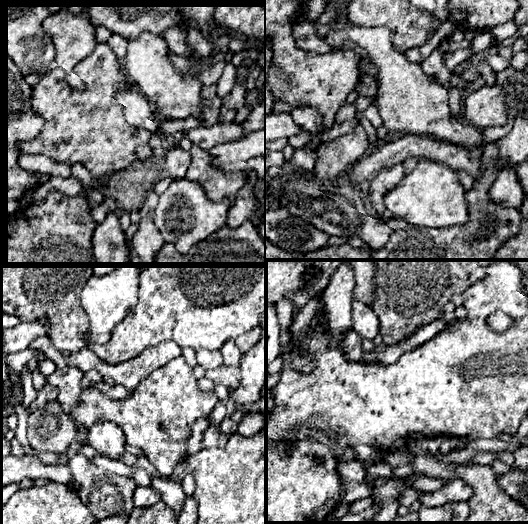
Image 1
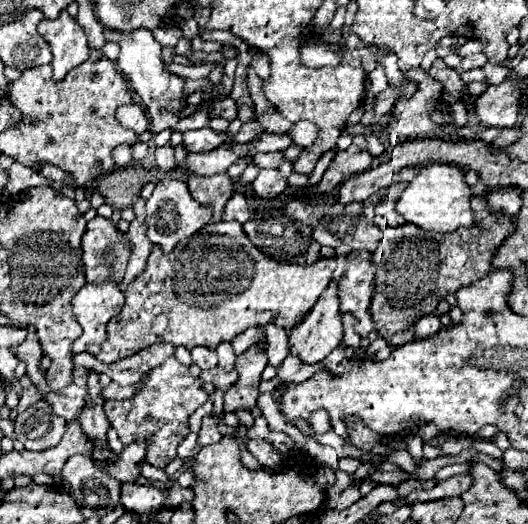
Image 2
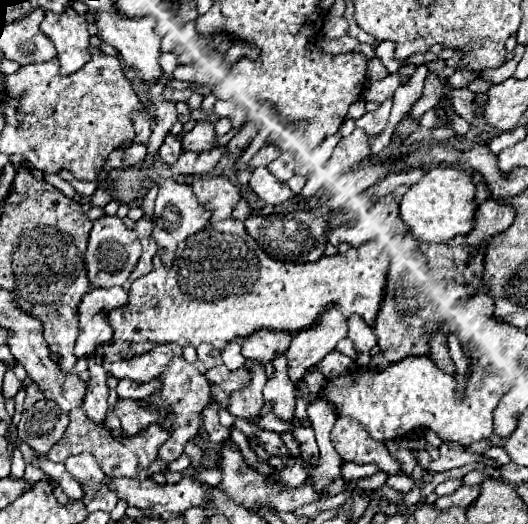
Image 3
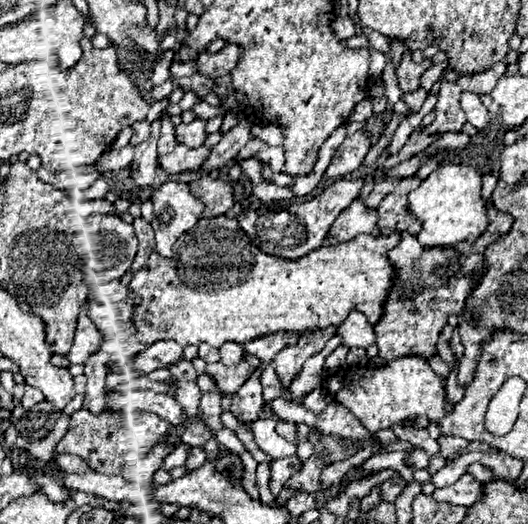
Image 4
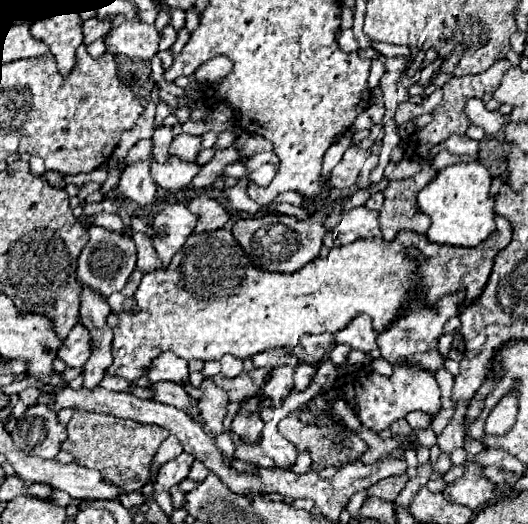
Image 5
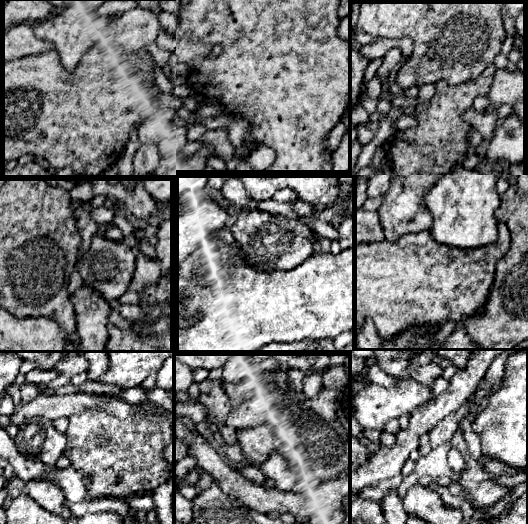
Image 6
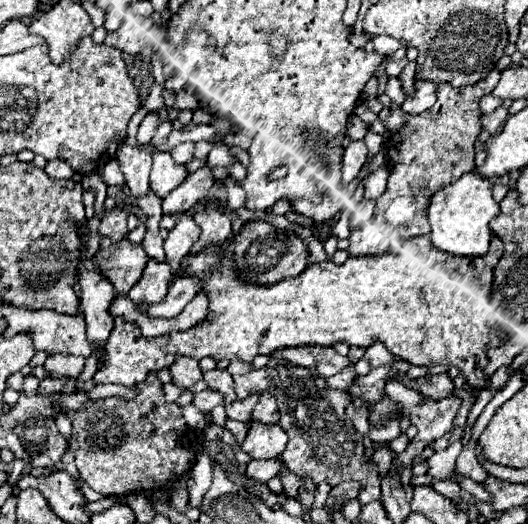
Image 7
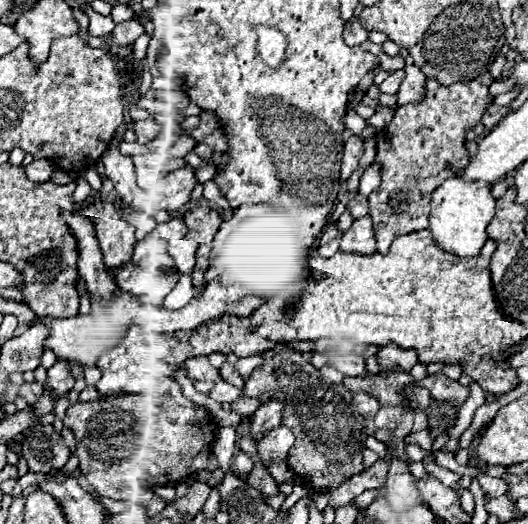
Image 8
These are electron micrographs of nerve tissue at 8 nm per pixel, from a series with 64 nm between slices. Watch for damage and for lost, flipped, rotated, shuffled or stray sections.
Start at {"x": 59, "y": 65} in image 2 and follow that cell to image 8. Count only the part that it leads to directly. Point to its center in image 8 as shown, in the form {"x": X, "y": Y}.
{"x": 52, "y": 18}

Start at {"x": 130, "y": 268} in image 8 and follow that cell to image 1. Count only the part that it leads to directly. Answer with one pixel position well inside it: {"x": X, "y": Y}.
{"x": 110, "y": 244}

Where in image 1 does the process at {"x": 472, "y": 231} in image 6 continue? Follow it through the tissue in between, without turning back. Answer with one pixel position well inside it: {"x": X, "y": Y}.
{"x": 430, "y": 197}

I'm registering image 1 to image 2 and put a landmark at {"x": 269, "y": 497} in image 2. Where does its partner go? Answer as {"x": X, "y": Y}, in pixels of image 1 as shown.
{"x": 279, "y": 489}

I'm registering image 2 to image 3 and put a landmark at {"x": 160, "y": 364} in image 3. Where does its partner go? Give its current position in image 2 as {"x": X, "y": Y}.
{"x": 156, "y": 368}

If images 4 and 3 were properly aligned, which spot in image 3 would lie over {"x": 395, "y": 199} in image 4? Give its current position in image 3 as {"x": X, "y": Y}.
{"x": 393, "y": 201}

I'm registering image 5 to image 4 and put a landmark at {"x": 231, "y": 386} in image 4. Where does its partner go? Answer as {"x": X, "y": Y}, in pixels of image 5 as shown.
{"x": 230, "y": 396}

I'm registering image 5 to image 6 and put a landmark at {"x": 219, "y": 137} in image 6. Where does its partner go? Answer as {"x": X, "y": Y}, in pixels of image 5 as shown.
{"x": 224, "y": 151}

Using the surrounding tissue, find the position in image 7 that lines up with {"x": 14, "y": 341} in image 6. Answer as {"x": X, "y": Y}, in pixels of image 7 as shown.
{"x": 21, "y": 333}

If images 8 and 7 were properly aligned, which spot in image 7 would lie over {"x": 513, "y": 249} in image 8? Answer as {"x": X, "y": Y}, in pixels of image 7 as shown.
{"x": 518, "y": 253}

